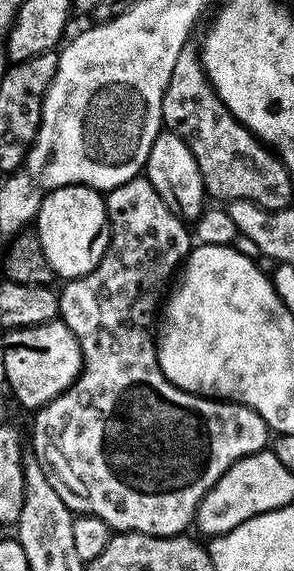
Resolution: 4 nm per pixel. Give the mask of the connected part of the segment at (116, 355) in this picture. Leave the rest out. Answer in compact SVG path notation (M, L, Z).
M144 175L107 190L106 204L108 206L110 232L104 257L98 263L98 267L94 267L94 271L90 271L84 277L71 278L65 284L68 286L59 290L59 320L64 321L66 327L70 327L70 331L74 331L82 351L84 366L80 368L80 374L76 376L76 382L62 395L58 395L58 399L54 399L43 405L41 409L35 410L33 417L36 418L32 421L30 449L31 452L36 454L41 467L48 474L48 478L52 480L58 495L62 495L62 503L66 503L66 507L71 509L73 514L94 515L98 519L102 519L102 523L106 523L116 533L145 533L155 537L174 537L183 534L187 530L184 528L195 522L196 509L200 506L200 501L206 495L206 491L210 491L210 487L214 487L214 483L218 483L220 476L233 463L238 459L248 457L252 453L265 452L270 441L270 430L268 424L262 419L262 415L258 415L250 407L237 405L223 399L213 399L187 393L186 390L170 383L170 379L166 379L166 375L160 370L160 364L156 358L154 326L158 321L158 310L166 297L165 290L169 288L174 274L181 268L184 258L188 256L193 248L194 241L190 236L189 226L176 217L174 211L170 211L170 207L166 207L166 203L162 203L162 195L158 195L158 191L154 191L154 187L148 181L147 176Z

